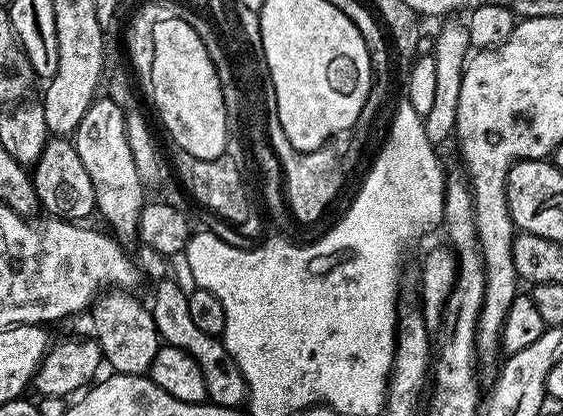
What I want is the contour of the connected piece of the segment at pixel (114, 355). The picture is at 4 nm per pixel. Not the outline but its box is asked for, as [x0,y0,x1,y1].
[91,289,163,377]

